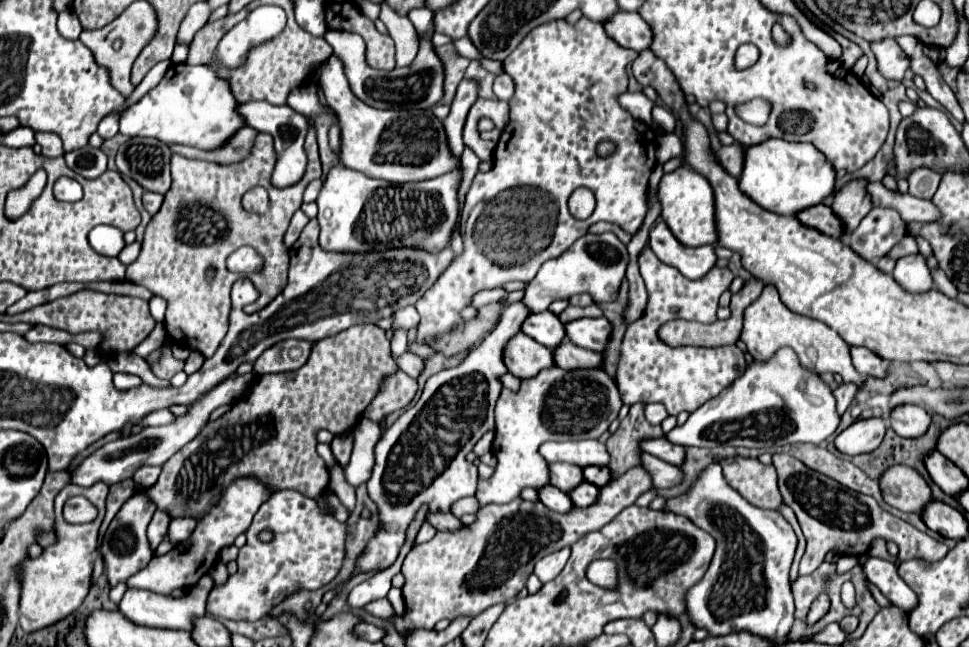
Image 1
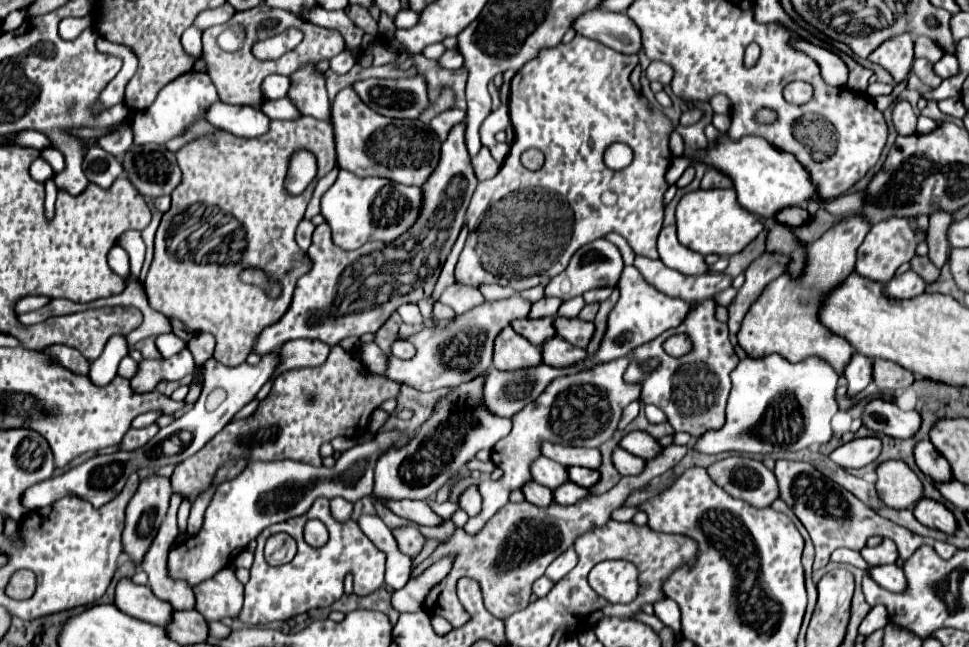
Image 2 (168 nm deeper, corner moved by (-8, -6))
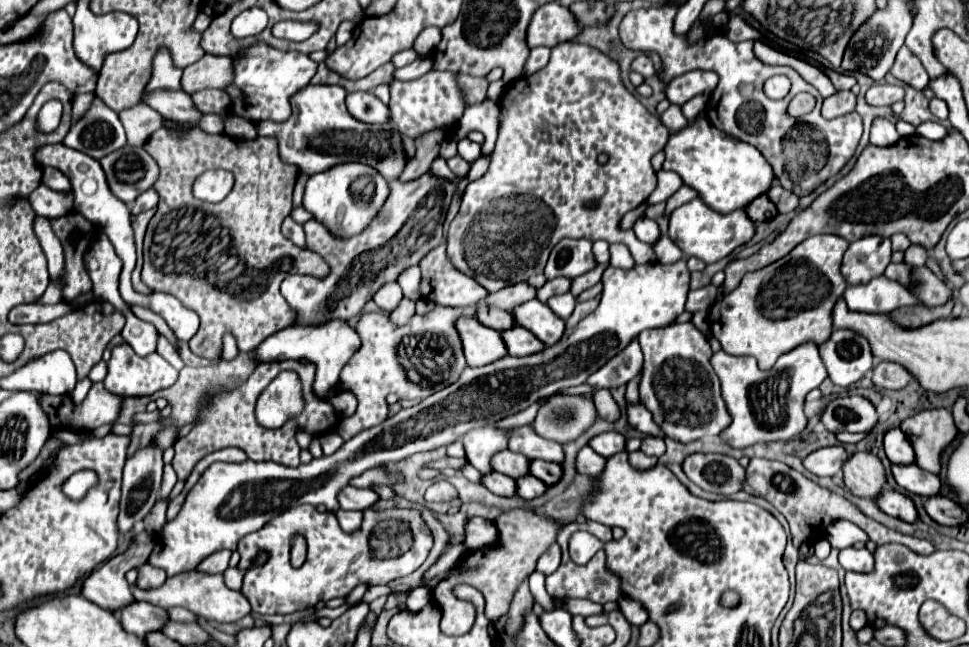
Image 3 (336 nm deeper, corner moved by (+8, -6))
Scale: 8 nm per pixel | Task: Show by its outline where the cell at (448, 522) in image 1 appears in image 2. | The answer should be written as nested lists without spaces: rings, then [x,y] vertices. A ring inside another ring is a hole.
[[[382,501],[386,507],[390,507],[396,515],[418,523],[426,527],[438,527],[444,523],[440,515],[436,515],[426,501]]]

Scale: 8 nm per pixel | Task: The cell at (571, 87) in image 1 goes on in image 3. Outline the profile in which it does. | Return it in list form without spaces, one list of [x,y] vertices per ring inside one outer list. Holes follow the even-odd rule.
[[[560,43],[552,49],[552,57],[544,69],[510,83],[500,101],[504,111],[490,167],[480,179],[468,183],[460,213],[448,231],[450,261],[462,273],[482,283],[488,293],[542,273],[550,249],[564,237],[624,243],[636,263],[654,263],[656,255],[652,247],[638,241],[632,231],[620,231],[618,225],[624,213],[642,205],[656,189],[656,173],[650,159],[664,149],[670,131],[626,91],[620,81],[618,63],[590,45]],[[598,153],[608,153],[606,165],[598,163]],[[592,199],[598,201],[596,209],[586,207]]]

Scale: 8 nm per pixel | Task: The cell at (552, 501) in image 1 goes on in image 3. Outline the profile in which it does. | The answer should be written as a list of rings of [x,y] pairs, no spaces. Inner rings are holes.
[[[496,471],[482,475],[482,485],[488,491],[492,491],[496,495],[502,495],[502,497],[516,495],[516,481],[510,479],[510,477],[504,477],[502,473],[496,473]]]

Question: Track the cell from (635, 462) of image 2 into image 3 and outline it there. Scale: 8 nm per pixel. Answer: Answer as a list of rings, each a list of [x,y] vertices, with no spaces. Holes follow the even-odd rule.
[[[582,447],[580,453],[576,455],[576,471],[582,475],[598,475],[604,469],[604,457],[600,457],[598,453],[592,453],[592,449]]]

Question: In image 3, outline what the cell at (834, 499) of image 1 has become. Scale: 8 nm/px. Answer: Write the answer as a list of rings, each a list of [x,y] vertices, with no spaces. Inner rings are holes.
[[[750,459],[748,467],[746,467],[746,479],[744,479],[744,485],[742,489],[750,495],[756,495],[756,497],[764,497],[766,501],[770,501],[788,521],[790,525],[790,535],[792,535],[792,543],[798,547],[802,541],[816,541],[820,537],[824,537],[824,531],[826,527],[836,521],[836,519],[846,519],[846,521],[852,521],[854,525],[858,525],[868,537],[870,541],[874,541],[876,545],[884,545],[884,543],[900,543],[900,545],[906,545],[910,547],[912,551],[920,553],[920,555],[930,555],[934,551],[934,545],[926,539],[918,539],[918,537],[912,537],[912,535],[904,535],[904,533],[898,533],[890,527],[884,527],[882,523],[866,517],[854,503],[850,503],[846,497],[834,493],[834,491],[828,491],[824,487],[820,487],[818,483],[814,483],[812,479],[804,477],[802,473],[790,469],[786,463],[780,463],[780,461],[770,461],[770,459]]]

